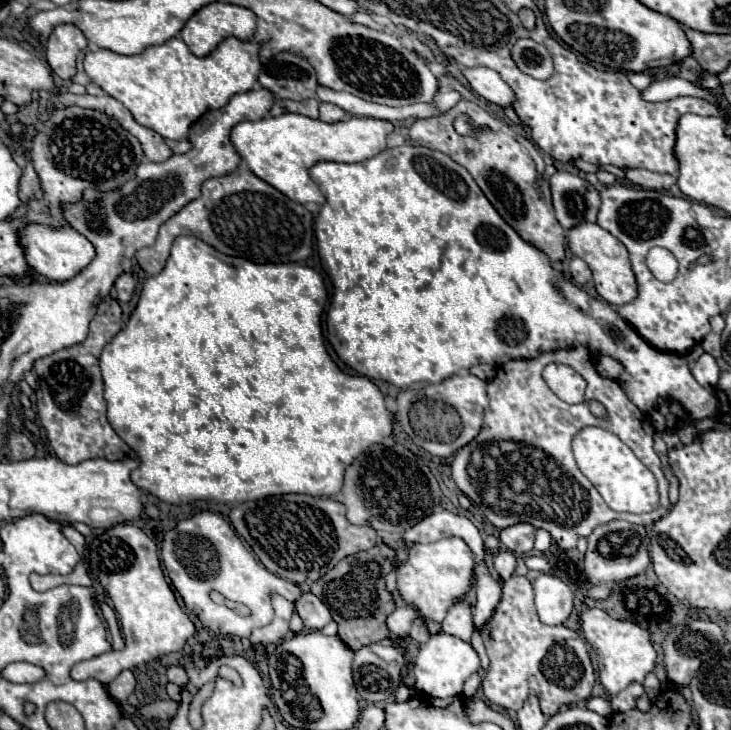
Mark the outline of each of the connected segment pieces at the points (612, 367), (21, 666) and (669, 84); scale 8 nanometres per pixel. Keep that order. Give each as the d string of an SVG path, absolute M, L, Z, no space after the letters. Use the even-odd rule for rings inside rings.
M601 356L601 358L597 360L597 372L599 372L601 376L605 376L605 378L617 380L617 378L621 376L621 372L623 372L623 366L621 366L621 362L617 362L617 360L611 358L611 356Z
M13 662L3 670L3 678L7 678L9 682L37 682L43 676L45 672L39 666L27 662Z
M679 76L667 78L663 82L651 82L649 88L641 90L641 98L647 102L661 102L661 100L677 98L677 96L697 96L697 98L703 98L703 100L709 100L715 104L713 92L709 92L701 86L695 86L695 84L691 84Z

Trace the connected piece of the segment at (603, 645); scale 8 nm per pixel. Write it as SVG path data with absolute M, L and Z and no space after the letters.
M591 608L581 614L583 632L587 642L593 646L599 666L599 682L609 698L617 696L623 688L627 688L631 682L643 682L645 674L653 670L657 652L653 650L653 644L649 640L649 632L633 622L619 622L607 616L599 608Z

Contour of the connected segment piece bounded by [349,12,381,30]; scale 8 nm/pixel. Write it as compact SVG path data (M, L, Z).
M355 12L351 18L349 18L349 22L355 22L355 24L363 24L363 26L367 26L367 28L373 28L373 30L381 30L381 24L377 24L369 14L365 14L365 12Z

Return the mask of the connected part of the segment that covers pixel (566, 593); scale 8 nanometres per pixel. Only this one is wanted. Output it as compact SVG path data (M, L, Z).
M541 574L533 582L533 588L535 588L535 606L541 622L555 626L563 624L571 616L573 592L563 580L551 574Z

